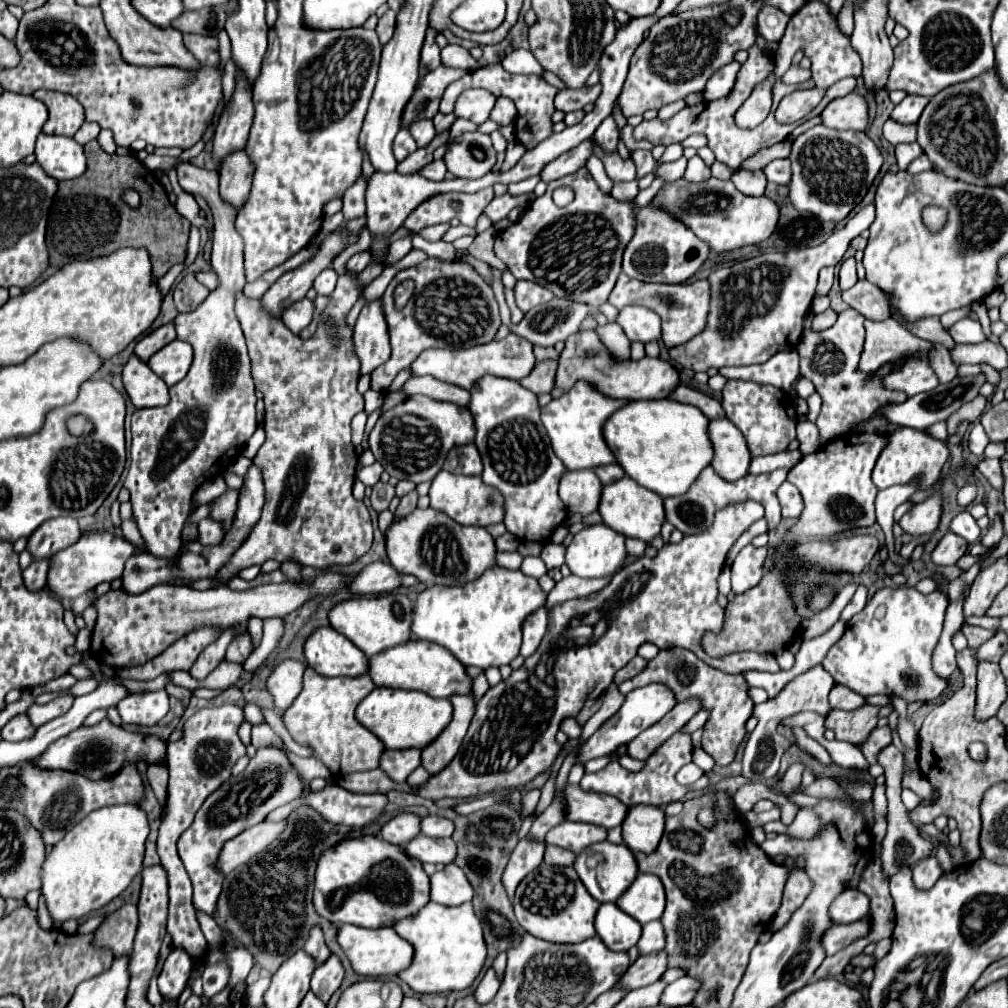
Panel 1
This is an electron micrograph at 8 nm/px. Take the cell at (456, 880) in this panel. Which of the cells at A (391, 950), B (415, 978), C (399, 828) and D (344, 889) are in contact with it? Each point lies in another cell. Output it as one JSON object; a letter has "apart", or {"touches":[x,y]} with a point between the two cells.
{"A":"apart","B":{"touches":[450,906]},"C":"apart","D":{"touches":[428,889]}}

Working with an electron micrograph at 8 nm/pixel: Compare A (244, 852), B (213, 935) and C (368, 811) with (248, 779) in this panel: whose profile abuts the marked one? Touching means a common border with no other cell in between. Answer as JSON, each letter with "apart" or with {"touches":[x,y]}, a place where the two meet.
{"A":{"touches":[227,841]},"B":{"touches":[205,913]},"C":{"touches":[283,805]}}

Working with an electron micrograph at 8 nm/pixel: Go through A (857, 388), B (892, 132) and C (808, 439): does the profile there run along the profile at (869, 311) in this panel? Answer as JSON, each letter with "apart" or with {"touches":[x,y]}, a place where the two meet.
{"A":{"touches":[858,312]},"B":"apart","C":"apart"}

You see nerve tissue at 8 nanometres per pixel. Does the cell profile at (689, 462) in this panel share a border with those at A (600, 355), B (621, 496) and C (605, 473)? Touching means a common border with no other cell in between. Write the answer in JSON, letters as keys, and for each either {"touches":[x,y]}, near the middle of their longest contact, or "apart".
{"A":{"touches":[649,399]},"B":{"touches":[644,486]},"C":{"touches":[620,467]}}

